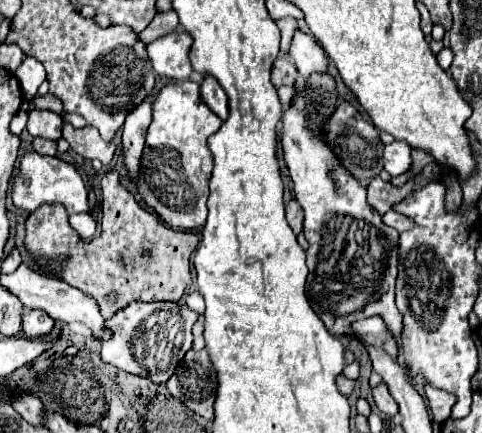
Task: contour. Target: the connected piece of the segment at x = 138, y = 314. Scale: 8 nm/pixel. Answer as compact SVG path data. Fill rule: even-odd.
M130 302L110 320L106 320L106 324L110 324L112 336L102 340L102 360L128 374L164 384L174 374L182 356L192 348L190 330L196 318L198 314L176 302Z

